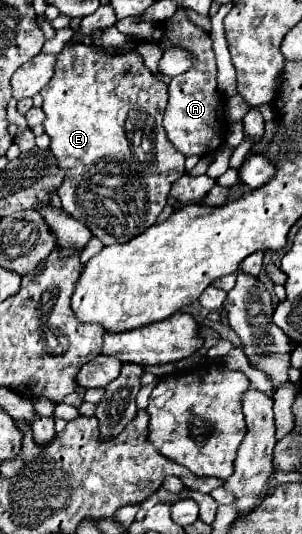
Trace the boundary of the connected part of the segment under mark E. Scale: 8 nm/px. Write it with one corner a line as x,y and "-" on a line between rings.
66,43
56,57
56,71
48,87
40,91
46,113
44,131
50,135
50,149
58,165
66,169
66,177
58,189
62,207
84,223
92,235
104,245
128,243
150,225
166,207
172,181
186,173
184,155
176,151
162,127
164,109
168,103
168,85
162,83
144,65
138,51
110,53
100,45

